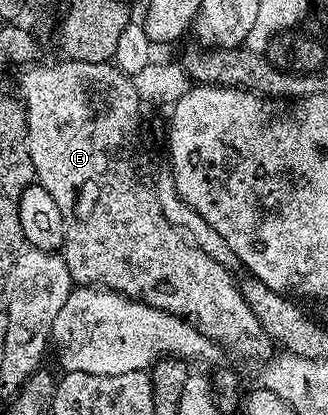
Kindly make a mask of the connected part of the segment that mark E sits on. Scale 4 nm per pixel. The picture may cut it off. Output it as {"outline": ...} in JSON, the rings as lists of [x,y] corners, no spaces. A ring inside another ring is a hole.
{"outline":[[[61,59],[58,65],[41,64],[34,64],[22,72],[25,74],[21,77],[21,93],[19,92],[19,97],[25,106],[27,114],[25,122],[29,128],[29,150],[31,151],[31,163],[33,164],[36,180],[49,192],[51,199],[55,199],[55,203],[59,203],[59,211],[63,211],[63,227],[65,228],[63,256],[74,282],[78,286],[96,285],[103,289],[113,289],[116,293],[121,293],[125,297],[134,297],[137,301],[147,303],[156,309],[173,313],[176,317],[192,319],[197,328],[207,334],[212,341],[217,342],[226,350],[234,349],[241,357],[268,359],[274,356],[275,342],[259,325],[259,320],[255,319],[254,312],[251,311],[246,300],[243,299],[238,285],[238,278],[230,270],[225,269],[219,263],[215,263],[215,259],[211,259],[211,255],[203,255],[203,251],[199,251],[194,247],[185,234],[179,232],[175,227],[171,227],[171,223],[167,223],[167,218],[163,215],[163,210],[159,208],[157,190],[151,180],[151,173],[149,177],[148,171],[145,170],[145,157],[141,154],[141,137],[137,134],[141,129],[143,102],[139,95],[136,94],[135,87],[130,81],[130,74],[121,72],[115,64],[108,61],[103,63],[83,63],[82,61]]]}

